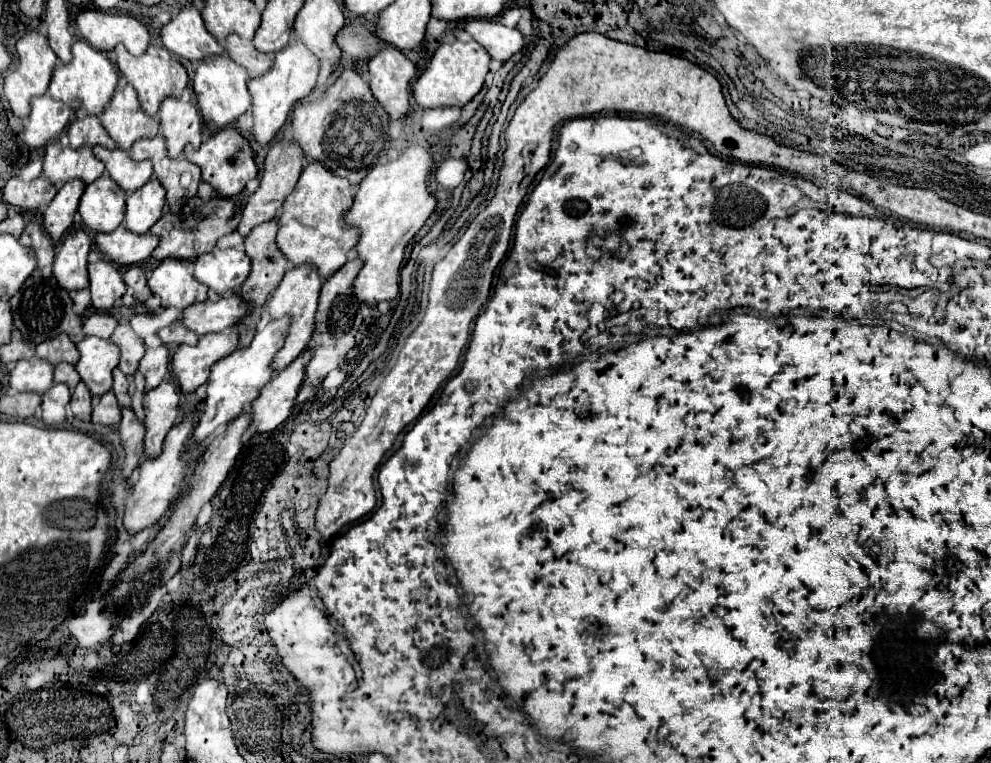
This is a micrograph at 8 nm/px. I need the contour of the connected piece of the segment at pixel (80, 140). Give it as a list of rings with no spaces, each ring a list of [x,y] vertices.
[[[85,116],[81,120],[71,122],[67,128],[67,136],[69,136],[71,148],[79,148],[83,144],[89,144],[89,148],[93,148],[97,144],[105,146],[105,148],[115,148],[115,142],[105,132],[105,128],[101,126],[97,116]]]

